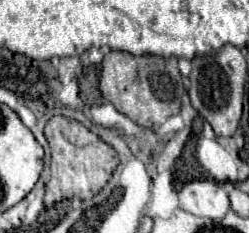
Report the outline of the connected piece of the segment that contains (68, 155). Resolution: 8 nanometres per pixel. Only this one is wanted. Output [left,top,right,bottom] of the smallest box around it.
[45,116,119,206]

